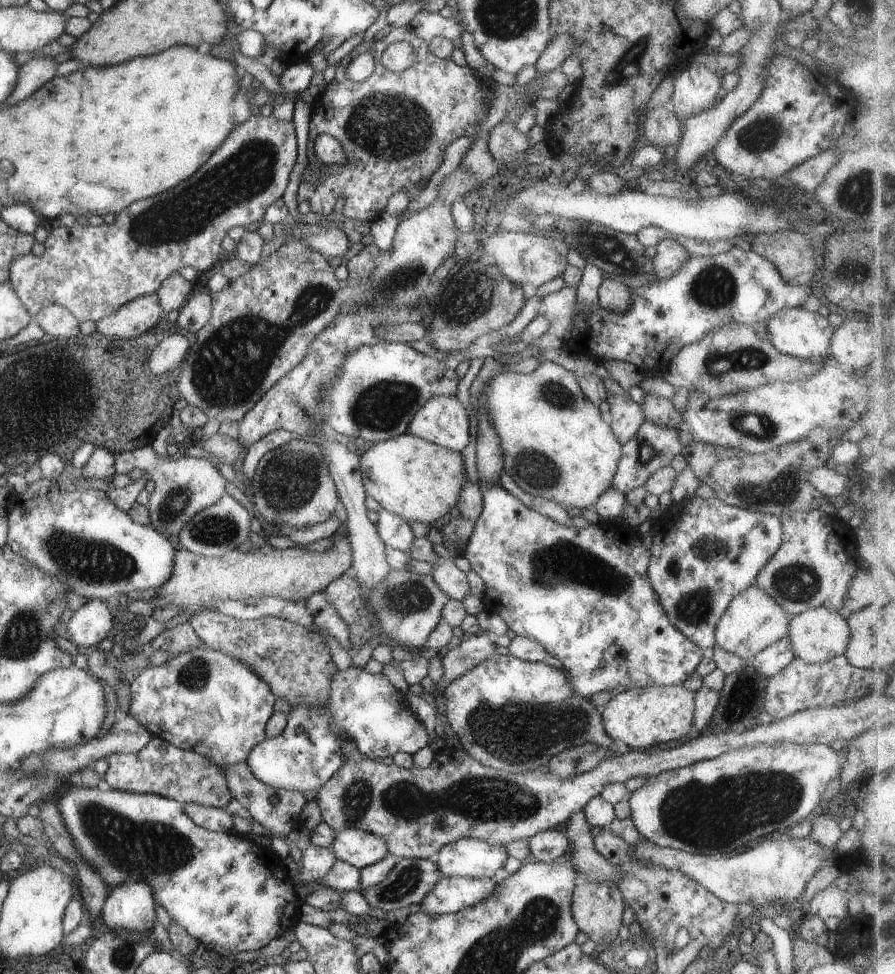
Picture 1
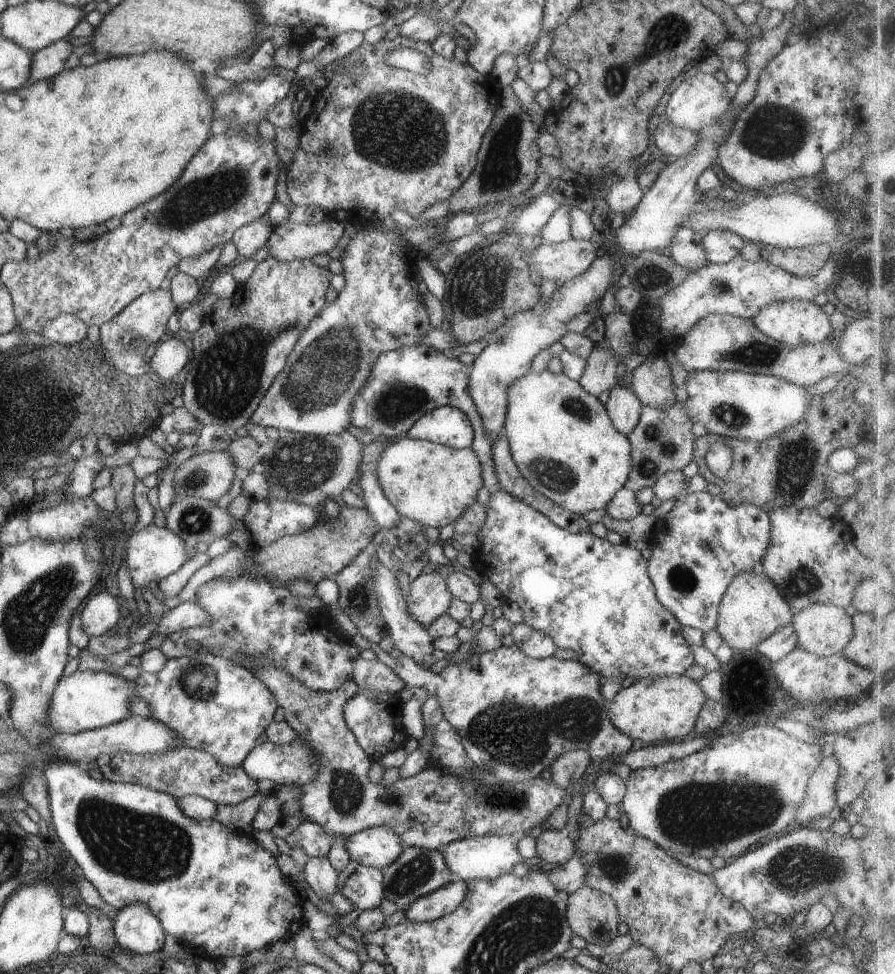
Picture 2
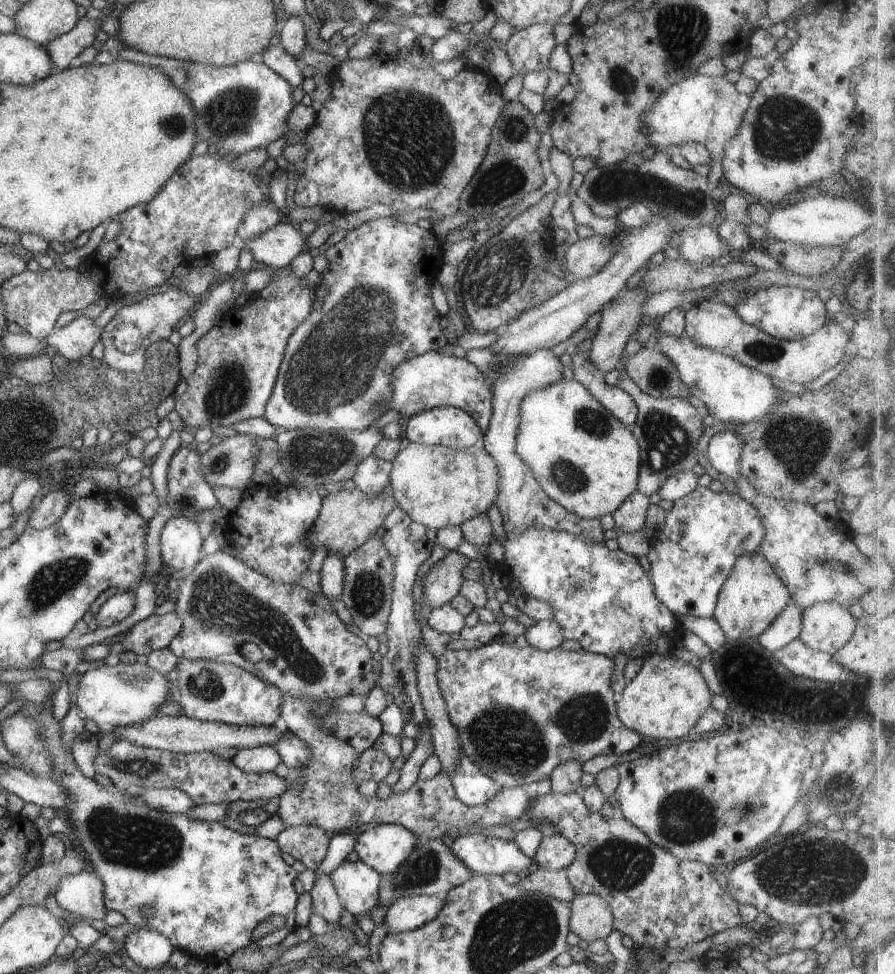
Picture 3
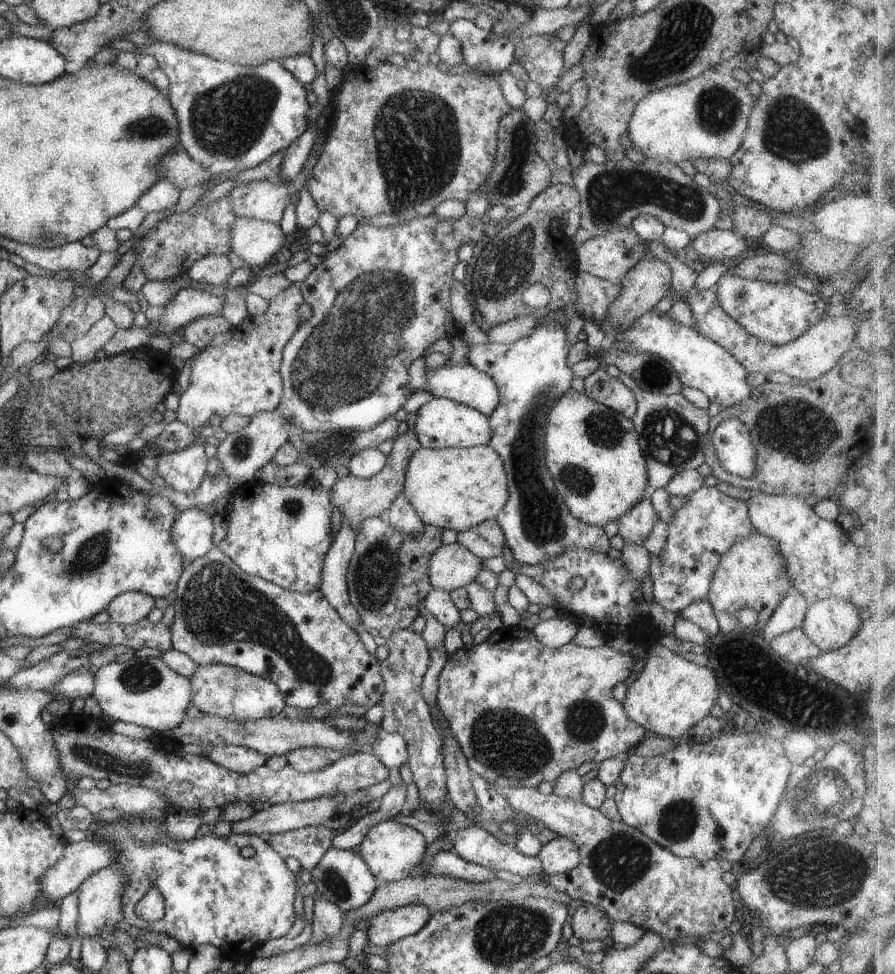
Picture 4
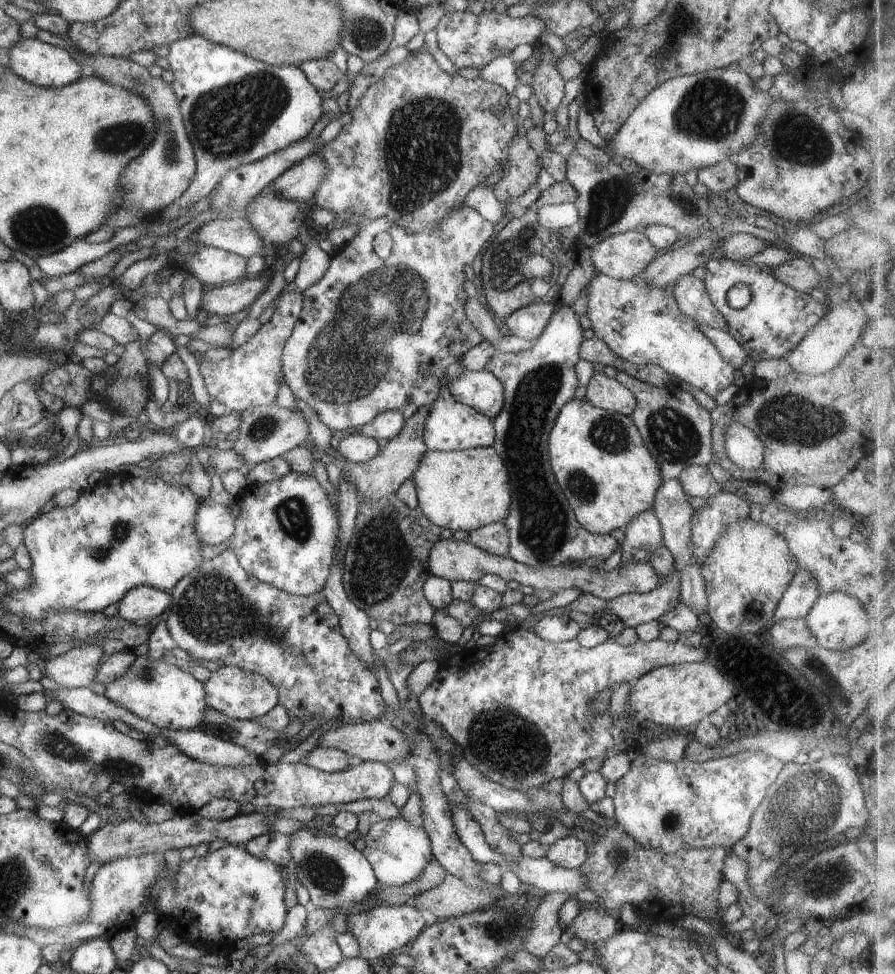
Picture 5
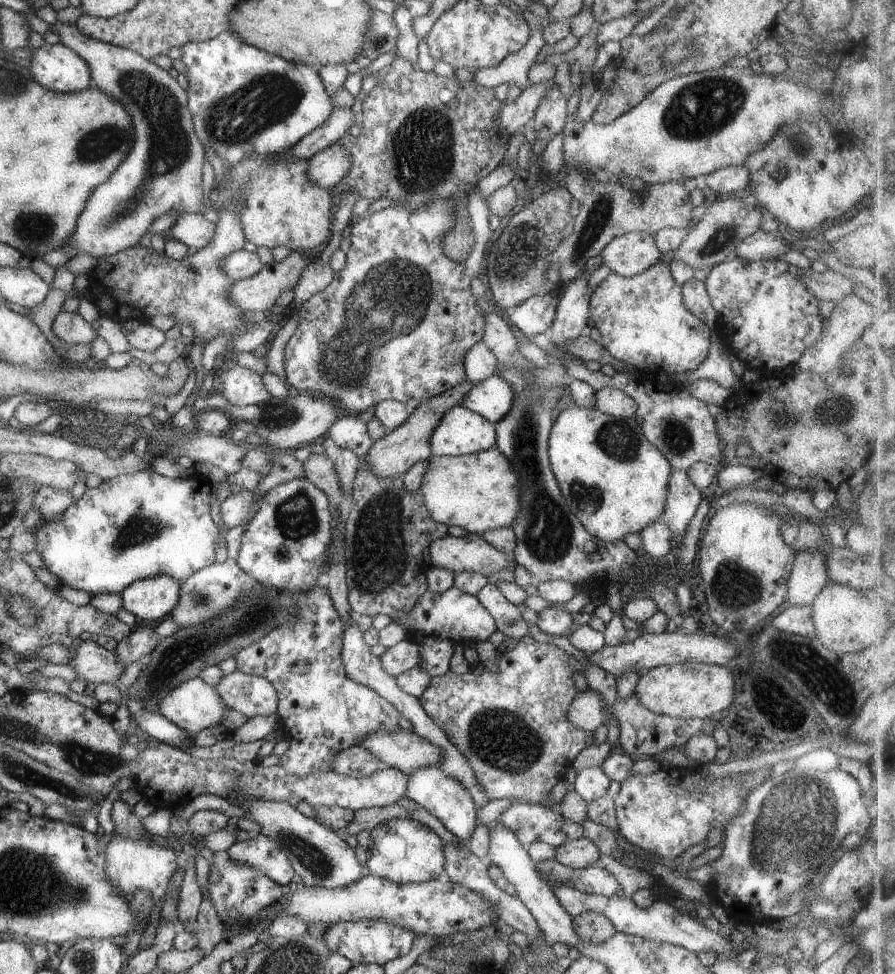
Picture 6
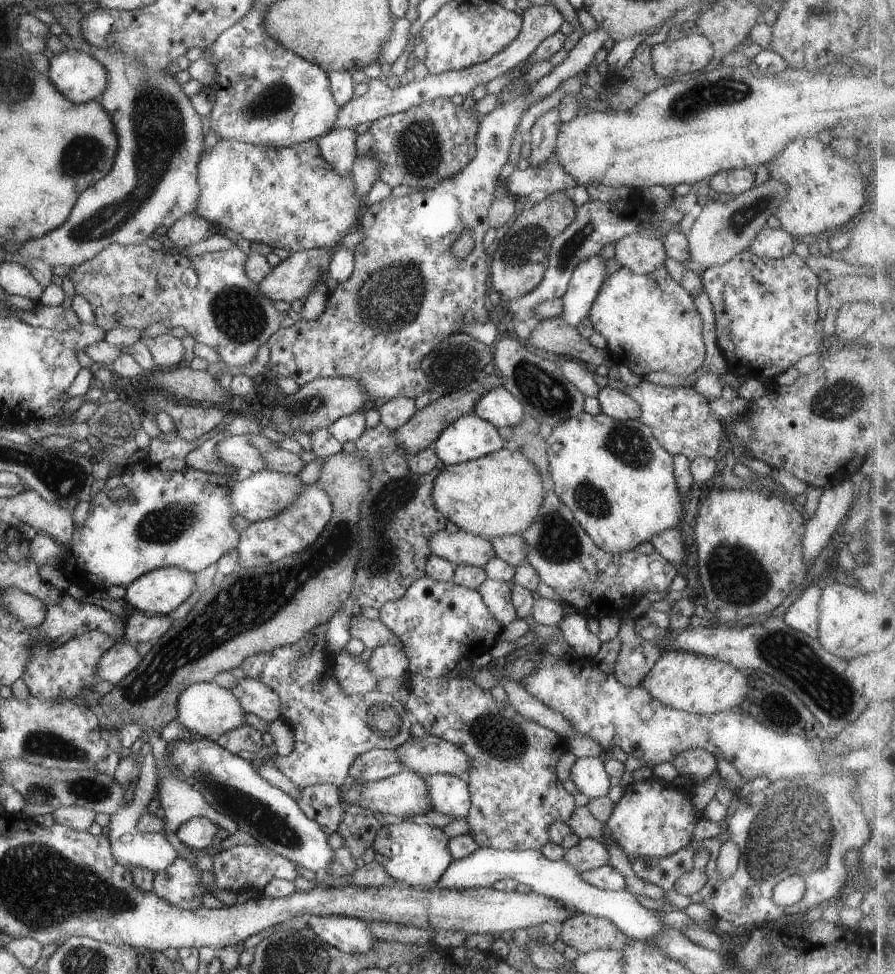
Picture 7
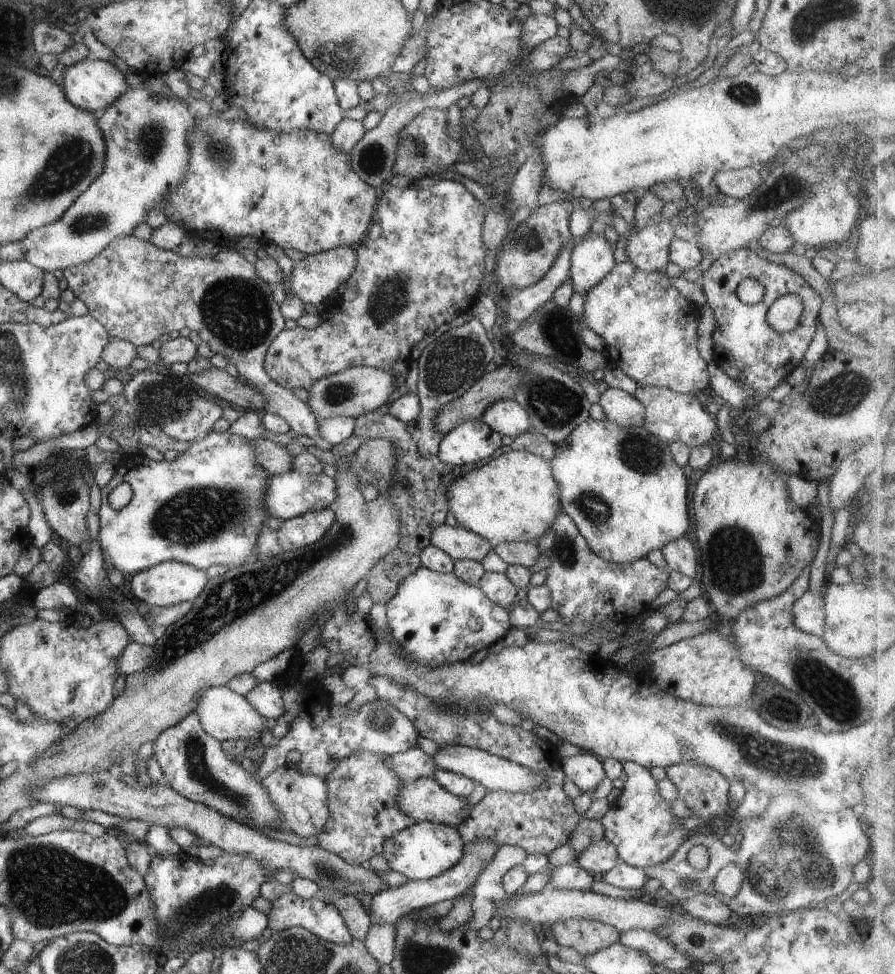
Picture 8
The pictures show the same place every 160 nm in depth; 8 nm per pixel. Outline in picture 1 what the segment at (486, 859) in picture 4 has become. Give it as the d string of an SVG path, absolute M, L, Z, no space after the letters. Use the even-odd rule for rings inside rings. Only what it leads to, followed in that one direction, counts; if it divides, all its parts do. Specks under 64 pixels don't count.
M460 838L442 846L433 858L445 877L493 878L502 875L509 858L502 845Z

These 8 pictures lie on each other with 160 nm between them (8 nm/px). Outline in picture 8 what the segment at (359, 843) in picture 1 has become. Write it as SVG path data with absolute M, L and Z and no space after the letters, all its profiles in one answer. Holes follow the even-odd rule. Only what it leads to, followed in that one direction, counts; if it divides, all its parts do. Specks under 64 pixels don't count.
M422 821L415 822L405 830L394 832L394 835L384 842L382 856L387 860L390 871L404 874L409 880L428 880L453 868L454 864L465 856L464 846L464 840L455 827Z

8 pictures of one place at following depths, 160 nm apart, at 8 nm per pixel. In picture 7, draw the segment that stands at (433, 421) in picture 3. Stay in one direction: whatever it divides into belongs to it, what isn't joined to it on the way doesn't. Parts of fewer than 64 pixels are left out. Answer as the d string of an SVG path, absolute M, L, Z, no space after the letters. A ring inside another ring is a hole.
M472 412L450 423L432 448L444 465L457 465L498 452L504 441L503 431Z

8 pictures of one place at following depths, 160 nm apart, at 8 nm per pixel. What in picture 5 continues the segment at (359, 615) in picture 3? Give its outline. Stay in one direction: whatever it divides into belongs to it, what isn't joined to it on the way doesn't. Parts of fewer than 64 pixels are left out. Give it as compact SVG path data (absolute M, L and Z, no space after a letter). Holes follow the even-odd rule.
M396 493L360 502L355 531L343 555L343 585L348 598L369 618L374 618L378 622L389 620L396 627L407 624L431 624L435 608L423 593L423 584L431 575L429 552L435 542L450 539L452 535L450 529L440 528L430 522L418 506L413 510L406 506Z

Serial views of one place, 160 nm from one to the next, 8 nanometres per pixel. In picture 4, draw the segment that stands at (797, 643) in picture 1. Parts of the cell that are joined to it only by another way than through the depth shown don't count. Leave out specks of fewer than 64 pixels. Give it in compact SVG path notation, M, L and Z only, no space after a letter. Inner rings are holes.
M828 598L809 606L801 628L821 652L839 650L858 633L864 615L850 602Z

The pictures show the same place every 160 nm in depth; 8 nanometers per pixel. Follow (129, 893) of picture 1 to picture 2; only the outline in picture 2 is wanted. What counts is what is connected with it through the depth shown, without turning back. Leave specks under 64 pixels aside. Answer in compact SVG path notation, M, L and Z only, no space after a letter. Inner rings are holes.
M132 902L118 910L113 919L117 945L133 955L148 955L163 950L166 934L154 912L142 904Z

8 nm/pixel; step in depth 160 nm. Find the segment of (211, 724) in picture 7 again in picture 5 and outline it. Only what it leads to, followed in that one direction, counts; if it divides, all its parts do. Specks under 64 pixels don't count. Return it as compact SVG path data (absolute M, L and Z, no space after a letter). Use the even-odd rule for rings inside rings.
M145 655L137 656L132 666L128 666L118 680L106 684L103 696L162 730L194 730L206 724L204 712L208 708L208 703L204 685L188 670L164 662L150 662Z

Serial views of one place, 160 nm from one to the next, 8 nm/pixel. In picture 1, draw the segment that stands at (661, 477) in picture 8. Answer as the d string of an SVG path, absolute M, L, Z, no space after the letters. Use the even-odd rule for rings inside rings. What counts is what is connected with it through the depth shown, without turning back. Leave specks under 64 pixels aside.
M541 360L540 366L532 374L516 374L504 372L496 374L486 384L484 388L484 410L488 412L490 422L494 424L492 430L496 430L496 436L500 438L502 454L504 454L503 469L514 478L514 482L522 488L523 492L528 492L530 496L541 497L542 499L556 502L564 508L578 508L586 511L590 507L595 507L598 498L602 492L606 492L612 487L612 478L616 474L618 460L622 456L622 445L612 433L610 426L602 420L602 414L598 406L594 406L582 393L577 382L577 377L562 366L551 361Z

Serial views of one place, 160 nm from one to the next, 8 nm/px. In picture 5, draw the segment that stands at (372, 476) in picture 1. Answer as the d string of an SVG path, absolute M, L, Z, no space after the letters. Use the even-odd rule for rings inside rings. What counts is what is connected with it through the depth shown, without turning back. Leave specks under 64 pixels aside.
M494 447L463 451L426 451L412 480L417 488L420 510L440 528L466 532L504 522L511 503L510 477L502 457Z

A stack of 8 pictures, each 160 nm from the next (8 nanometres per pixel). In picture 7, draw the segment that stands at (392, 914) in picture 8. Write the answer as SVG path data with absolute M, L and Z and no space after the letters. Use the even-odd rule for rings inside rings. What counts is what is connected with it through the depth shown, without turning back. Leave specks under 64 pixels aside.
M479 847L475 852L466 856L466 858L453 860L452 864L450 864L446 869L446 872L442 874L434 888L454 889L457 891L464 889L477 889L480 887L488 888L490 884L494 884L496 881L505 878L514 879L518 884L526 884L526 886L530 886L532 891L536 891L538 894L557 900L558 902L565 904L569 909L574 909L578 913L607 918L608 920L611 920L627 937L630 937L632 941L637 940L647 942L647 940L651 939L653 936L659 935L659 932L664 927L670 927L662 924L662 922L654 916L653 910L640 905L636 896L634 896L630 891L626 889L619 891L607 891L592 886L581 877L581 873L579 873L569 862L565 862L564 860L550 861L548 858L545 858L540 851L533 849L524 851L502 851L489 847Z

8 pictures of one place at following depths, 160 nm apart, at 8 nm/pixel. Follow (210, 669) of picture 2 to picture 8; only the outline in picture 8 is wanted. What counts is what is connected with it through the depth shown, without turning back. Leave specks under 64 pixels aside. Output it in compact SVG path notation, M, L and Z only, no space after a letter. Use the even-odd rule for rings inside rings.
M258 682L248 694L248 703L266 720L271 723L276 721L285 713L282 690L274 682Z

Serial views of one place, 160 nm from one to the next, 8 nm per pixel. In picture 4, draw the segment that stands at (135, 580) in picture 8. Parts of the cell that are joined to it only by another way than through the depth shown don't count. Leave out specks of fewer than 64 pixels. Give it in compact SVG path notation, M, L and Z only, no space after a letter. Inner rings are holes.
M126 592L114 598L106 612L110 616L109 622L120 625L132 625L147 618L154 610L154 598L140 592Z

